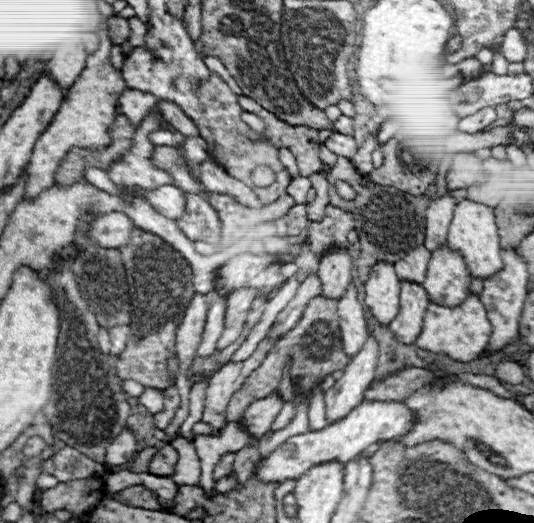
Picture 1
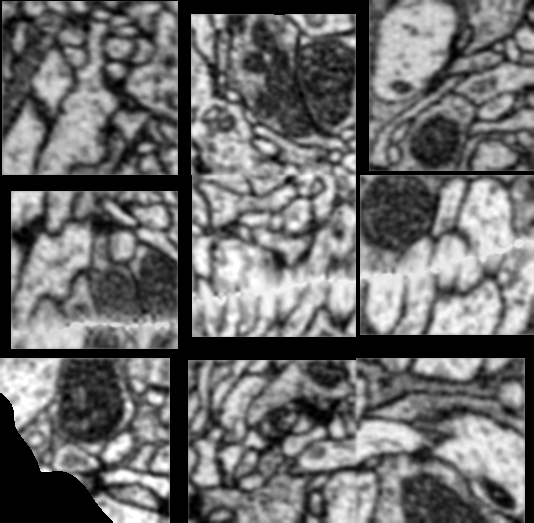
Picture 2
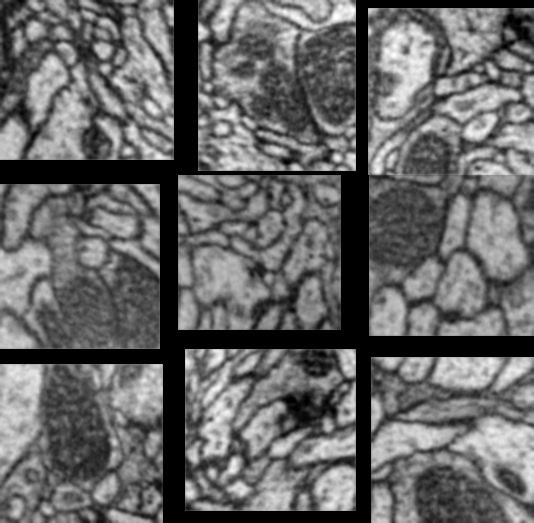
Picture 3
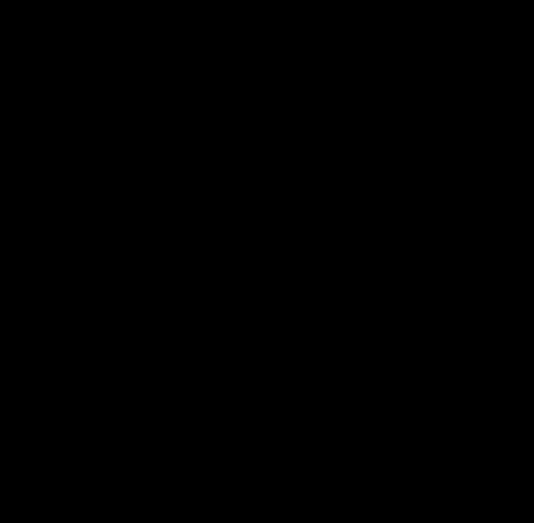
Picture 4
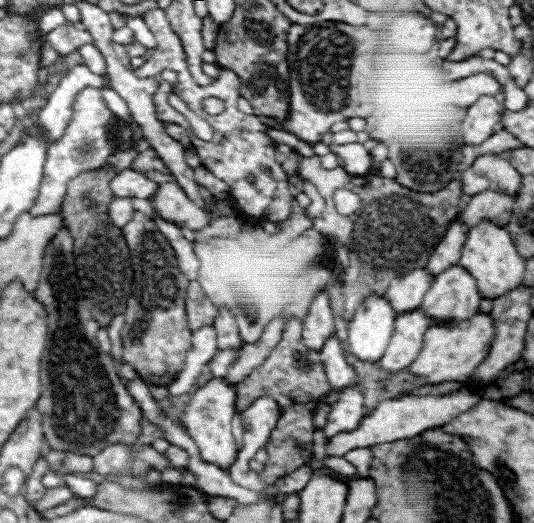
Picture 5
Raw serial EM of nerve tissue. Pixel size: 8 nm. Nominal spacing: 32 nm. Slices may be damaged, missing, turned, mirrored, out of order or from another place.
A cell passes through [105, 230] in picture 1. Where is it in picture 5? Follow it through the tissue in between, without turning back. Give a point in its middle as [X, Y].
[121, 211]

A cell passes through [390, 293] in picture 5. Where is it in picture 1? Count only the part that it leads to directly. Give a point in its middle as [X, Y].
[414, 268]

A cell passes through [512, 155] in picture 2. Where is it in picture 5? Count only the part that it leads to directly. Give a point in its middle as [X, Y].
[489, 173]

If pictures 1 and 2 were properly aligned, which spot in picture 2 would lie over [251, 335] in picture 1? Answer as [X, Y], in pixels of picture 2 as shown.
[266, 330]

